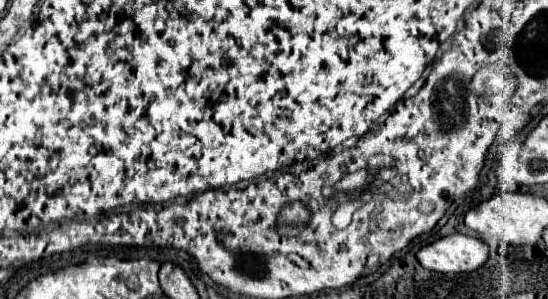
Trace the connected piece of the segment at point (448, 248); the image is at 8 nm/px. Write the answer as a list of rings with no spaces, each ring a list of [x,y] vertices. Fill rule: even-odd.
[[[451,234],[423,246],[417,260],[433,272],[473,272],[487,262],[489,248],[475,236]]]

